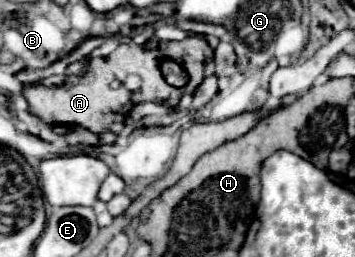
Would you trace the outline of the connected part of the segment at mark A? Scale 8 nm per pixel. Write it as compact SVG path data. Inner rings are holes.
M150 40L146 46L136 46L134 42L128 44L120 44L116 52L110 54L110 58L104 58L100 62L90 62L90 70L80 76L78 80L70 80L60 88L46 88L42 84L30 86L24 90L24 96L30 104L30 112L36 114L40 120L44 120L46 124L66 124L66 126L82 126L94 134L102 134L110 128L112 122L124 122L126 116L118 116L118 90L114 90L112 94L112 86L114 82L118 82L118 76L128 76L130 72L138 74L142 78L142 96L138 94L130 94L128 98L128 106L140 104L140 102L158 102L164 104L168 108L176 108L182 94L190 92L196 82L192 82L186 88L174 88L170 86L162 72L160 72L160 58L166 58L172 54L164 54L162 52L162 44L154 44L154 40ZM114 98L114 100L112 100Z

